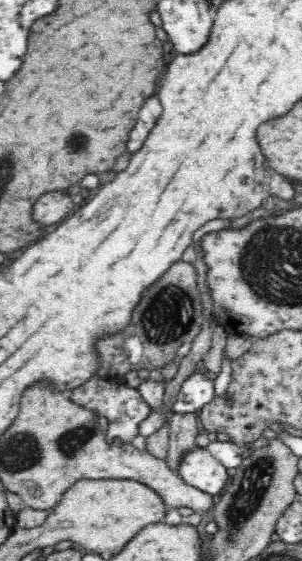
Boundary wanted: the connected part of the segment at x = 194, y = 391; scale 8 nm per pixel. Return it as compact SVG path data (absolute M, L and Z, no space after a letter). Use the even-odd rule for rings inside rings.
M203 370L192 372L181 384L173 412L180 414L196 413L215 397L214 382L204 376Z

